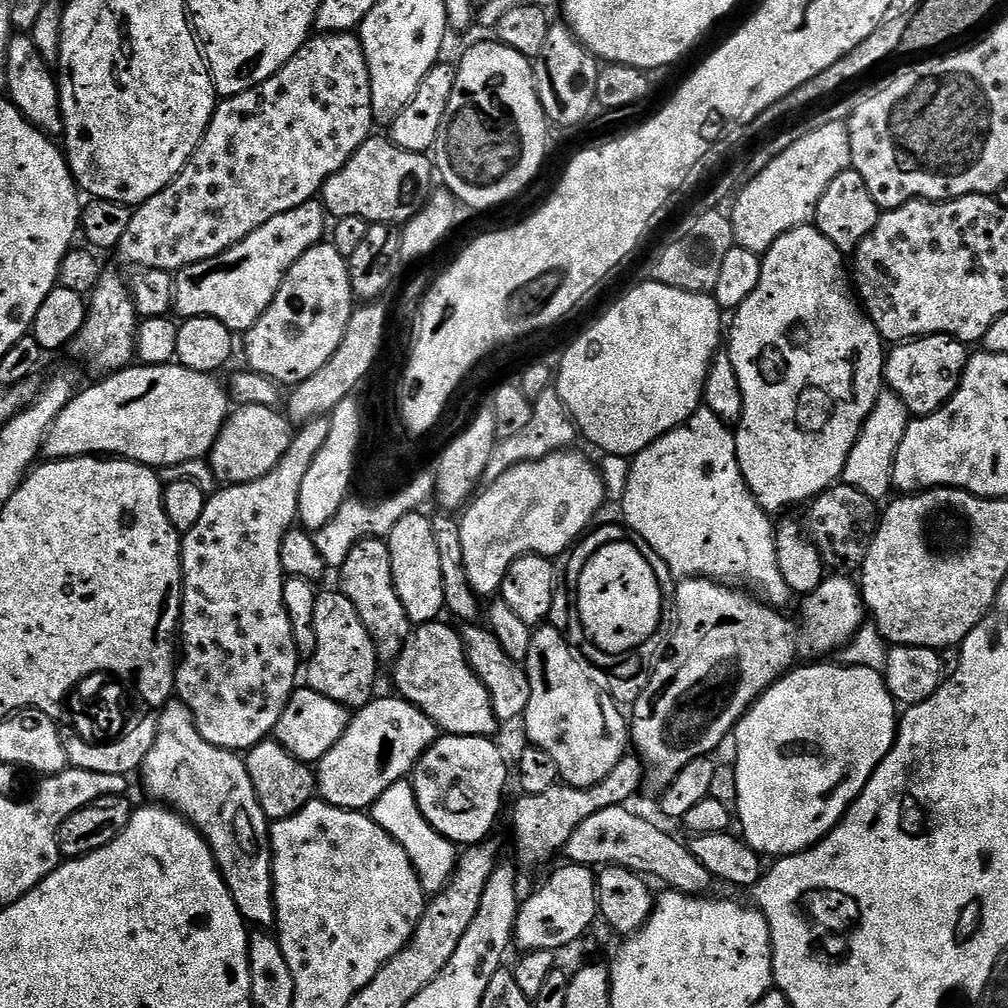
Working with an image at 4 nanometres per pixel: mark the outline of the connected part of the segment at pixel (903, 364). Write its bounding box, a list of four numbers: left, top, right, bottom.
[884,336,970,417]

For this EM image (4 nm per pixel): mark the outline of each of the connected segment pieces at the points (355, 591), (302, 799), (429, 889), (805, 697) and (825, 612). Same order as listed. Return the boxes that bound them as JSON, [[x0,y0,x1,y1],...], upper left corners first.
[[338,539,414,661],[243,738,317,821],[370,779,458,893],[734,662,898,858],[800,575,865,658]]

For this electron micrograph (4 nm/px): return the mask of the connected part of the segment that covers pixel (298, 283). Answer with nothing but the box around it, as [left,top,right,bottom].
[244,242,354,386]

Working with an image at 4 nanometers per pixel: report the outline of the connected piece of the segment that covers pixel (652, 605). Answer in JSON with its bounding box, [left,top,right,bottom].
[575,542,665,646]

